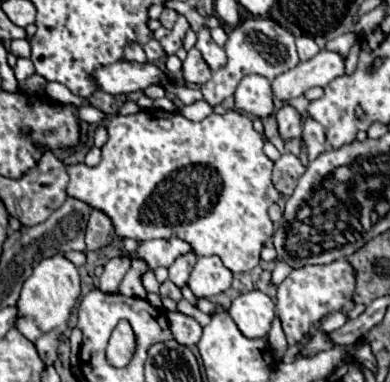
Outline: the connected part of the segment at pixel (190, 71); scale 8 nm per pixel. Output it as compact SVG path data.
M194 47L188 51L188 57L186 57L184 65L182 65L182 77L188 83L200 83L200 85L212 77L212 71L208 69L208 65L202 59L200 51L194 49Z

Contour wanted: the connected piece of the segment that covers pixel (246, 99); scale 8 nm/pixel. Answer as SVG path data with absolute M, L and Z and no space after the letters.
M244 77L234 93L234 105L238 111L254 117L270 117L274 111L274 93L266 77Z

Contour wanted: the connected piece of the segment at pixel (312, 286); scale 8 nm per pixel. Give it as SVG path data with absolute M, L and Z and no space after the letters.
M346 259L332 261L328 265L312 265L292 271L276 291L276 315L282 323L284 335L290 345L298 345L310 333L310 329L334 311L348 313L354 307L352 295L356 287L356 271Z

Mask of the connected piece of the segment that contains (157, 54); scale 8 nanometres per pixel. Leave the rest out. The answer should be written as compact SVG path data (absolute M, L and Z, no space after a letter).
M152 37L146 45L144 45L144 53L146 53L146 57L148 57L148 61L152 63L152 61L158 61L158 59L164 59L166 57L166 53L164 53L164 49L162 49L162 45Z

